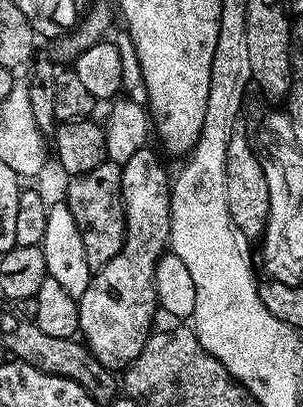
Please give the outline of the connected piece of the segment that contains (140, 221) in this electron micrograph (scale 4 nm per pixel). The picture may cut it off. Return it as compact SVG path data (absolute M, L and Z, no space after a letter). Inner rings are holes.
M149 146L142 147L140 153L128 157L128 161L122 164L122 200L124 201L124 213L126 214L126 232L124 233L124 245L108 265L104 265L99 271L93 272L90 277L88 289L78 301L80 313L80 325L78 330L90 352L109 371L115 373L125 372L126 368L140 357L147 339L152 334L154 323L154 311L159 310L158 294L154 288L154 274L156 265L163 255L167 254L170 241L170 189L172 186L171 172L166 172L162 164L163 156L157 150L150 151Z

